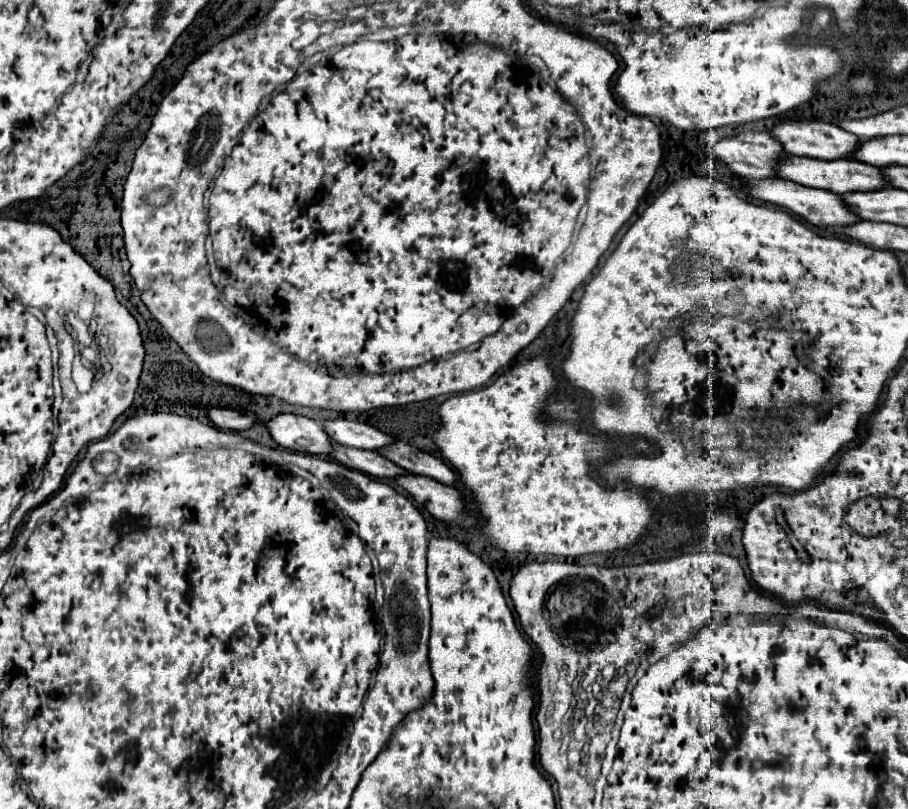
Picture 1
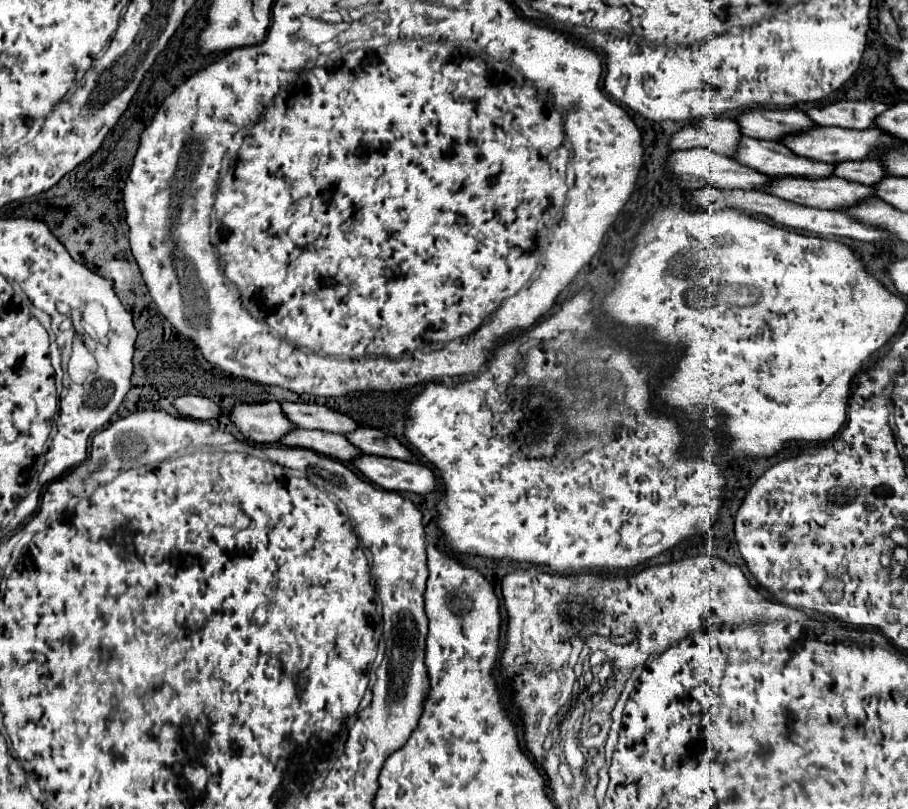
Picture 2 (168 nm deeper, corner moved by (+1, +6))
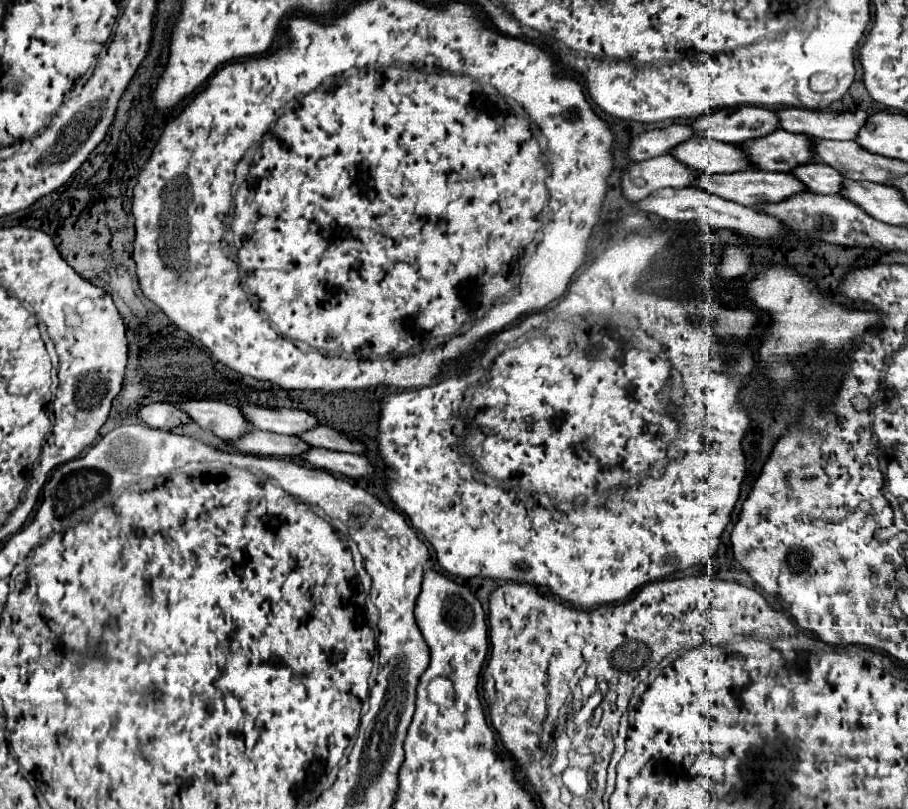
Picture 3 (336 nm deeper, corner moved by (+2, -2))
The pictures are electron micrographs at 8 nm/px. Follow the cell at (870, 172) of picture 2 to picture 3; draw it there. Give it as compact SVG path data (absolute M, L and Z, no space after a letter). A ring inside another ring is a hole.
M811 162L795 168L791 172L795 178L799 178L807 188L815 194L837 194L843 190L845 178L841 172L835 172L835 168L821 164L821 162Z

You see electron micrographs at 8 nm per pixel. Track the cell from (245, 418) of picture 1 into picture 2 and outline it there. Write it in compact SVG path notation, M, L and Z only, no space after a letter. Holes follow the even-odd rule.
M192 394L180 396L172 404L182 416L194 418L194 420L212 420L220 414L220 408L212 400L202 396L192 396Z

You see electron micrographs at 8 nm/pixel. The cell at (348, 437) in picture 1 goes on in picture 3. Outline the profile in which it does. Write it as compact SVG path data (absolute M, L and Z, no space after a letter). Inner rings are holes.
M243 406L243 414L253 422L259 430L269 430L275 434L295 434L315 430L319 420L303 410L289 410L289 408L259 408L259 406Z

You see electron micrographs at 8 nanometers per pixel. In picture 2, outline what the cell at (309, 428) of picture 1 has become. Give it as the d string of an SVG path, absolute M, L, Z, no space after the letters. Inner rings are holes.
M278 402L236 404L230 408L232 424L258 444L276 444L280 436L290 432L294 424L282 414Z

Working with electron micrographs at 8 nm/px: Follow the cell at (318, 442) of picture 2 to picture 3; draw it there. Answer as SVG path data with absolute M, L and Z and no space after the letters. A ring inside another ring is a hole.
M253 430L247 436L243 436L243 440L233 442L233 446L247 454L289 456L289 458L301 456L303 452L311 450L311 446L299 440L299 436L283 436L283 434L265 432L265 430Z

